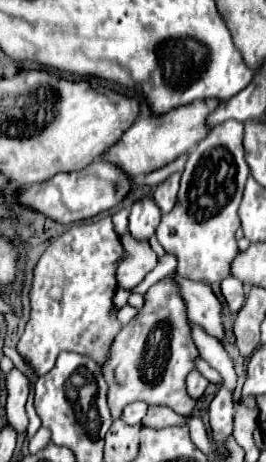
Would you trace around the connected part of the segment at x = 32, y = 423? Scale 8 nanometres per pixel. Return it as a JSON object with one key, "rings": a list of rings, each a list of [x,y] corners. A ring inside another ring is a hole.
{"rings":[[[27,365],[27,367],[32,372],[34,377],[34,380],[30,389],[30,393],[27,399],[27,403],[26,403],[26,413],[29,419],[29,425],[27,428],[27,438],[31,438],[35,435],[35,433],[41,427],[41,420],[39,419],[39,416],[37,416],[37,413],[34,408],[35,383],[38,377],[37,375],[35,375],[35,372],[33,371],[32,367],[29,367],[29,365]]]}

